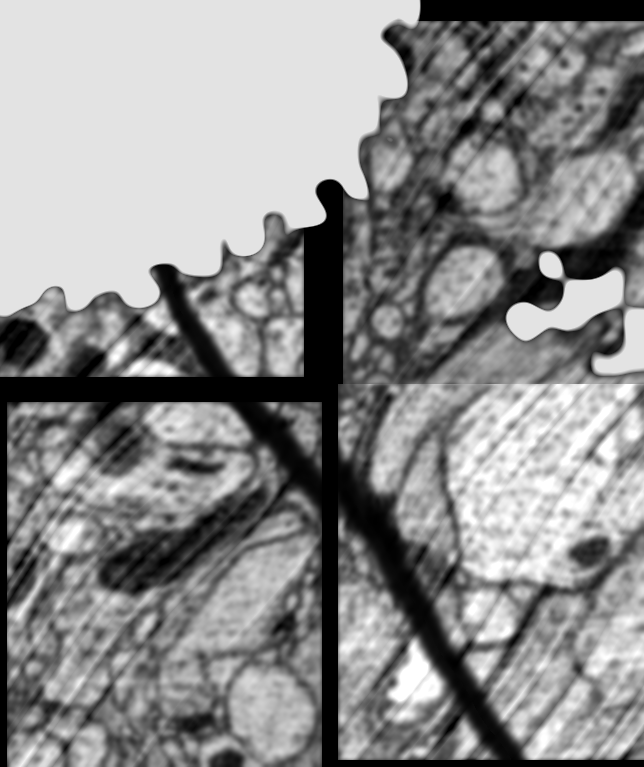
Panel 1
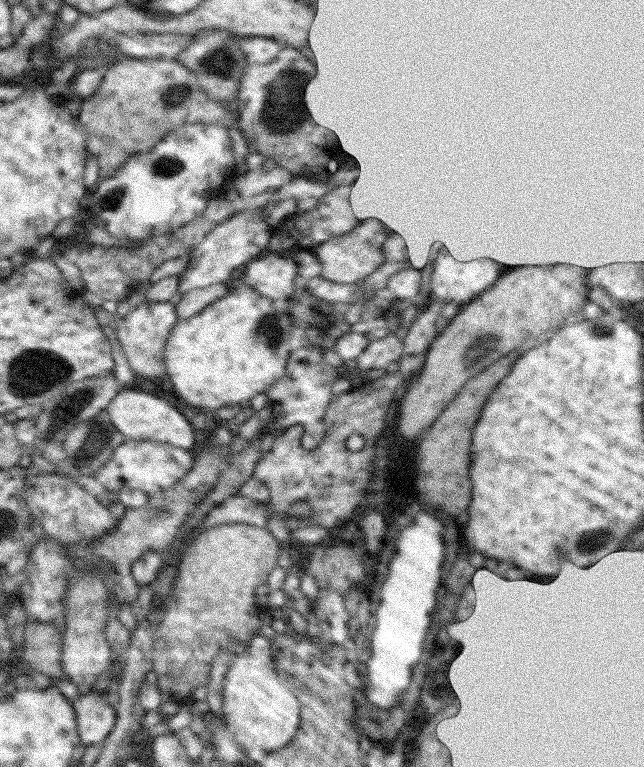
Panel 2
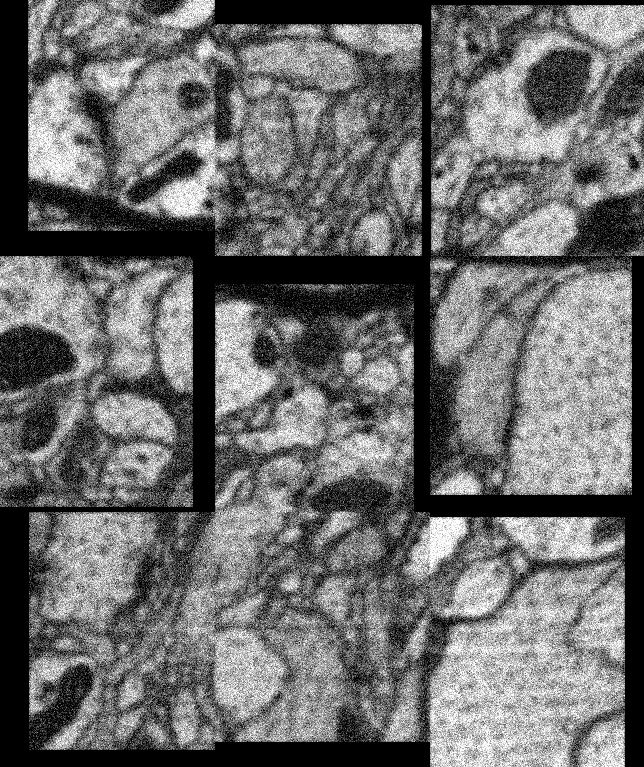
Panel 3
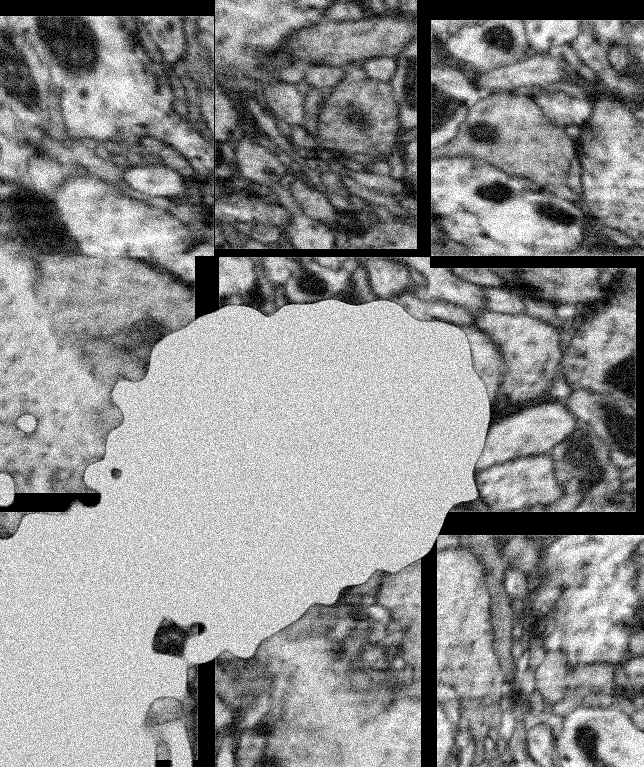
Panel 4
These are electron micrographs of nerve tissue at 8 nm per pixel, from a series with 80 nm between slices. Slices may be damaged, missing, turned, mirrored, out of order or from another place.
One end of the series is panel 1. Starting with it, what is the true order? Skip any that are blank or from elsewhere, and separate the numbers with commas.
1, 2, 4, 3

